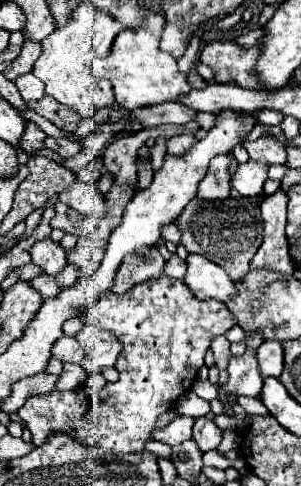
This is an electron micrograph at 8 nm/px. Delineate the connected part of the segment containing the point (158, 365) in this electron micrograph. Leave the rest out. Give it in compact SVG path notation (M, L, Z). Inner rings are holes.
M161 277L159 281L147 281L147 283L135 285L121 295L111 291L103 293L99 297L97 307L93 307L85 315L85 323L103 325L103 329L115 333L115 337L123 343L123 351L115 363L119 371L119 381L107 383L95 397L93 393L89 393L89 387L85 385L79 385L69 391L51 391L51 393L29 397L17 413L27 423L27 429L31 431L31 443L35 447L43 445L43 441L47 441L51 433L67 433L69 437L75 437L75 441L87 447L99 447L111 453L145 451L145 443L151 441L151 433L157 427L157 419L163 413L171 411L177 397L183 395L193 385L197 371L203 365L203 357L209 349L211 339L215 335L227 333L237 321L235 321L235 315L225 307L225 303L215 299L199 301L183 281ZM91 413L97 415L97 421L93 421Z

